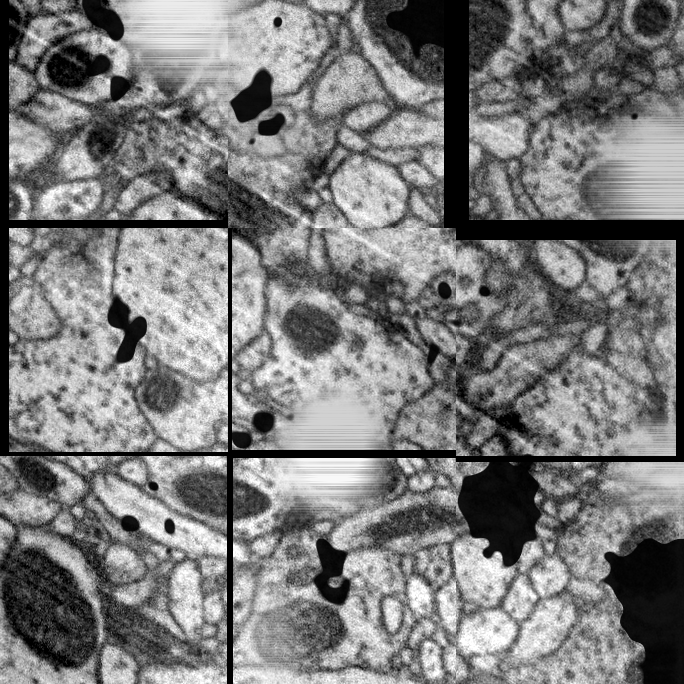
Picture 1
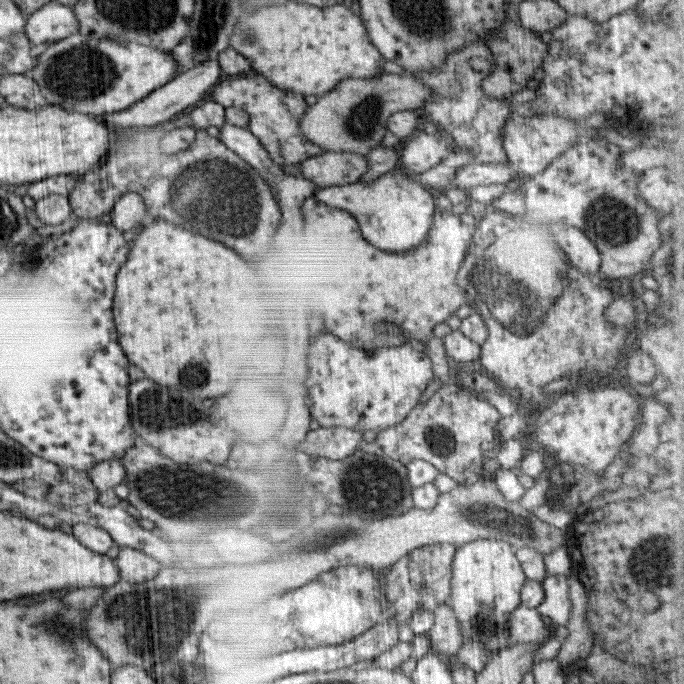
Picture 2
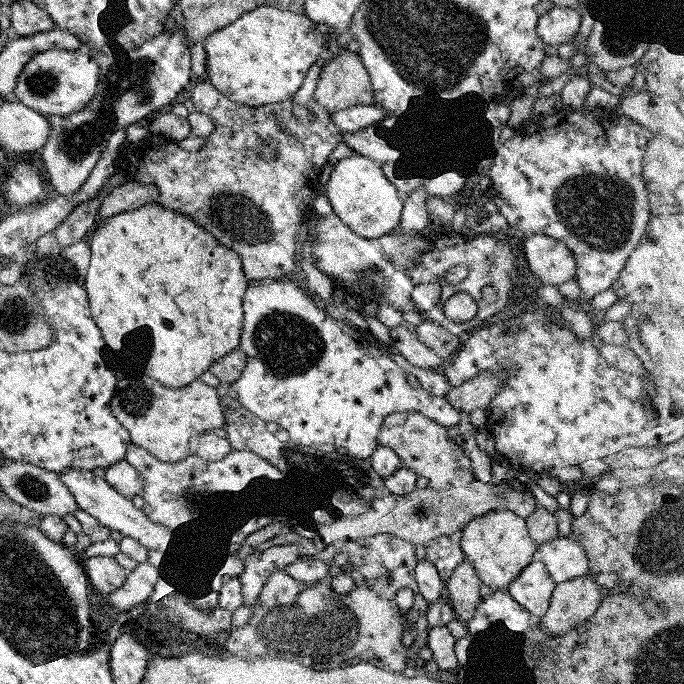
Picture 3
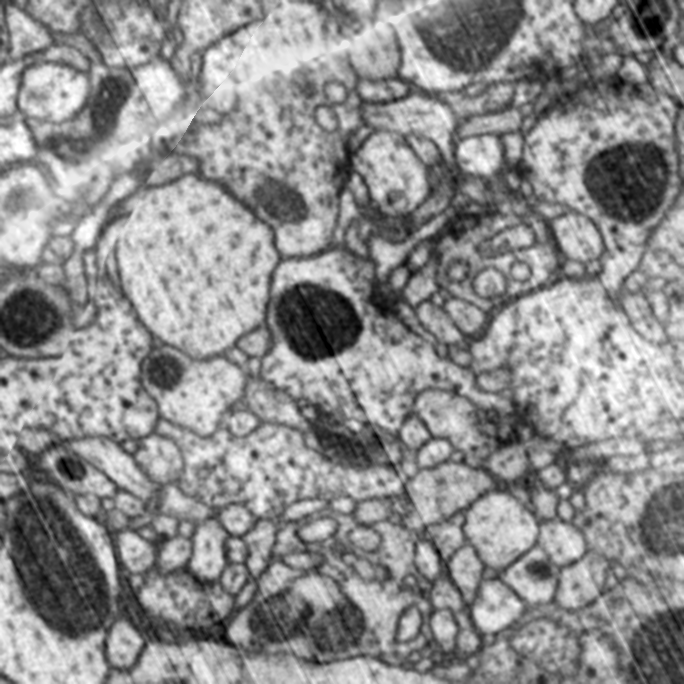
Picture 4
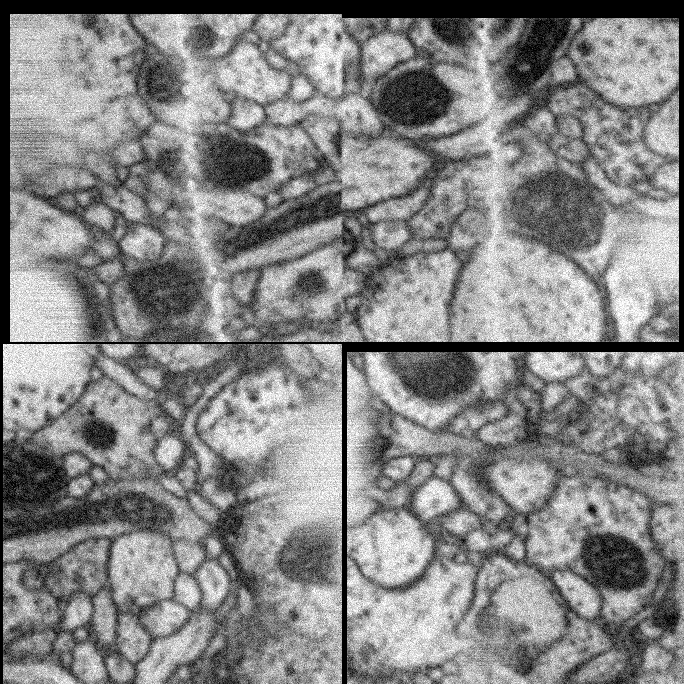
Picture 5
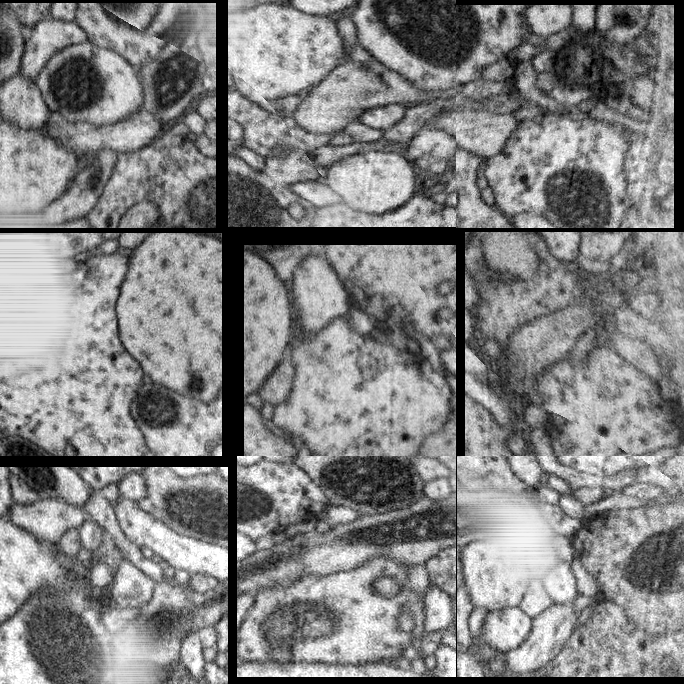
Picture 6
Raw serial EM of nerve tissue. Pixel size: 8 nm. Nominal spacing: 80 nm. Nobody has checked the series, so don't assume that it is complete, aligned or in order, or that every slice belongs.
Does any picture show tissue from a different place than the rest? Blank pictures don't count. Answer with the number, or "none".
none

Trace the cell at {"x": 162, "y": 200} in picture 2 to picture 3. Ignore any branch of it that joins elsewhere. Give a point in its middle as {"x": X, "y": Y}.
{"x": 254, "y": 205}

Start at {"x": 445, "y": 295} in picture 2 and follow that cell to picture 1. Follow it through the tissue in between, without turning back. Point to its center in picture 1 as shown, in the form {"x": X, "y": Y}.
{"x": 400, "y": 261}

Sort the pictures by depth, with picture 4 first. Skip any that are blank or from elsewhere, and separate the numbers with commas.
4, 3, 1, 6, 5, 2

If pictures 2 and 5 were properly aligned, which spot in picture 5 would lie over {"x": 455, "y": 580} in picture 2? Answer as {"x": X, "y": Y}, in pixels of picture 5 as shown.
{"x": 115, "y": 575}

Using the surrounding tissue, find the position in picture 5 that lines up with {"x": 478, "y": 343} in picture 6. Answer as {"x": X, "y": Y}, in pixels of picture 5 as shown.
{"x": 145, "y": 348}

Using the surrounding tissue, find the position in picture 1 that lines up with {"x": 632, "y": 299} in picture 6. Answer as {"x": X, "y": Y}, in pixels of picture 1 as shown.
{"x": 637, "y": 322}

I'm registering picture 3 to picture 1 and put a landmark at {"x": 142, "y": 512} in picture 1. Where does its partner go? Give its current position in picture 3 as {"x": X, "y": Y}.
{"x": 128, "y": 518}

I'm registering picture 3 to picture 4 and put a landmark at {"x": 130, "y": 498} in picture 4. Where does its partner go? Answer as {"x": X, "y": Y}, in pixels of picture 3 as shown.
{"x": 99, "y": 521}

